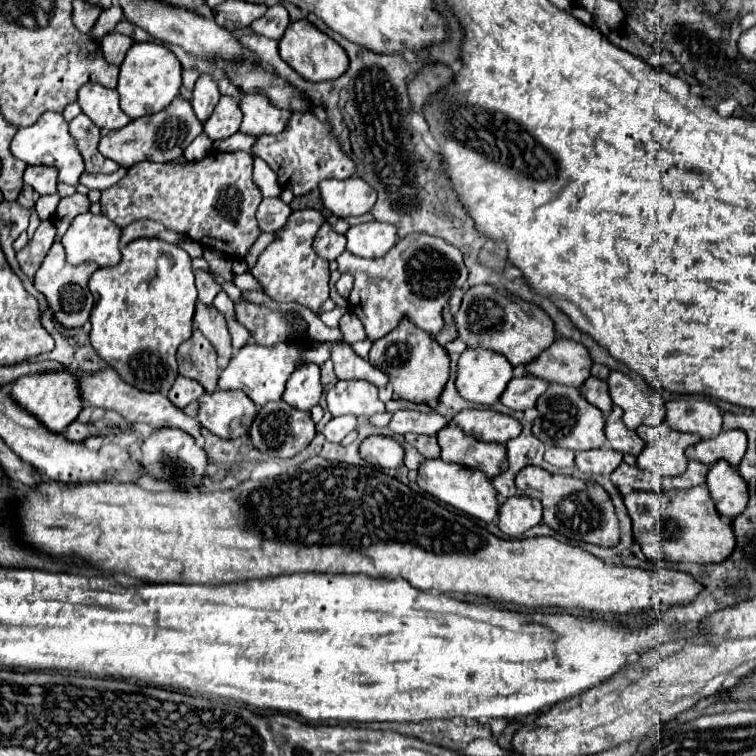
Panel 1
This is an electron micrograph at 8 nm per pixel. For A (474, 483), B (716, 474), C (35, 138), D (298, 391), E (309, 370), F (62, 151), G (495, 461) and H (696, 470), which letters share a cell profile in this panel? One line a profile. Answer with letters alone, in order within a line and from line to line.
A
B
C F
D E
G
H

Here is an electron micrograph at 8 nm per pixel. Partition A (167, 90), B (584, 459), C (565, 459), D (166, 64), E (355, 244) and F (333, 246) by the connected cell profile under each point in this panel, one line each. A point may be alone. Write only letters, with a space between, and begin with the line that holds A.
A D
B
C
E
F

